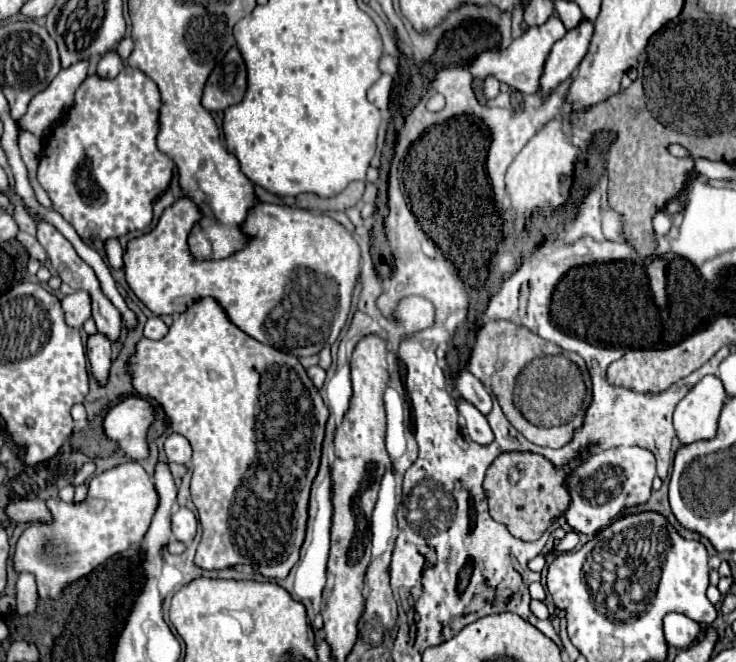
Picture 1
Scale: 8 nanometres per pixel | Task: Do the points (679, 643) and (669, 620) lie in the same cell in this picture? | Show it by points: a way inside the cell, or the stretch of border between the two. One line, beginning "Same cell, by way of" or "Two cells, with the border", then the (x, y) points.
Same cell, by way of (672, 632)

